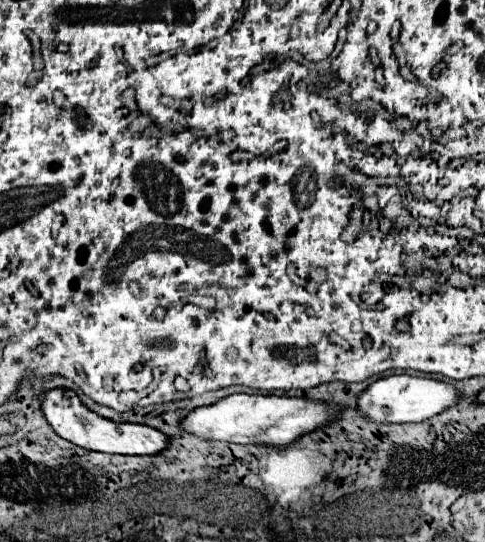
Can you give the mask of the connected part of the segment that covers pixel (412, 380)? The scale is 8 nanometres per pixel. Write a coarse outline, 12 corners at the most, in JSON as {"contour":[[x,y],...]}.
{"contour":[[391,375],[357,399],[377,423],[415,423],[459,403],[429,377]]}

